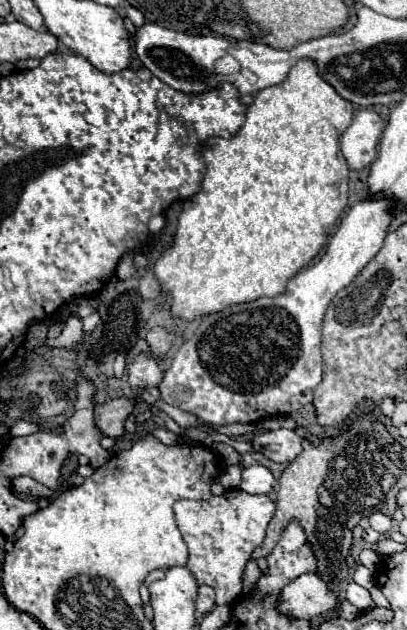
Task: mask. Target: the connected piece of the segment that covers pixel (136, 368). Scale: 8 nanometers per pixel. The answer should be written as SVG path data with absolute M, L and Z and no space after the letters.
M139 353L131 363L127 371L127 379L131 389L151 389L159 387L163 379L163 369L159 361L151 353Z

